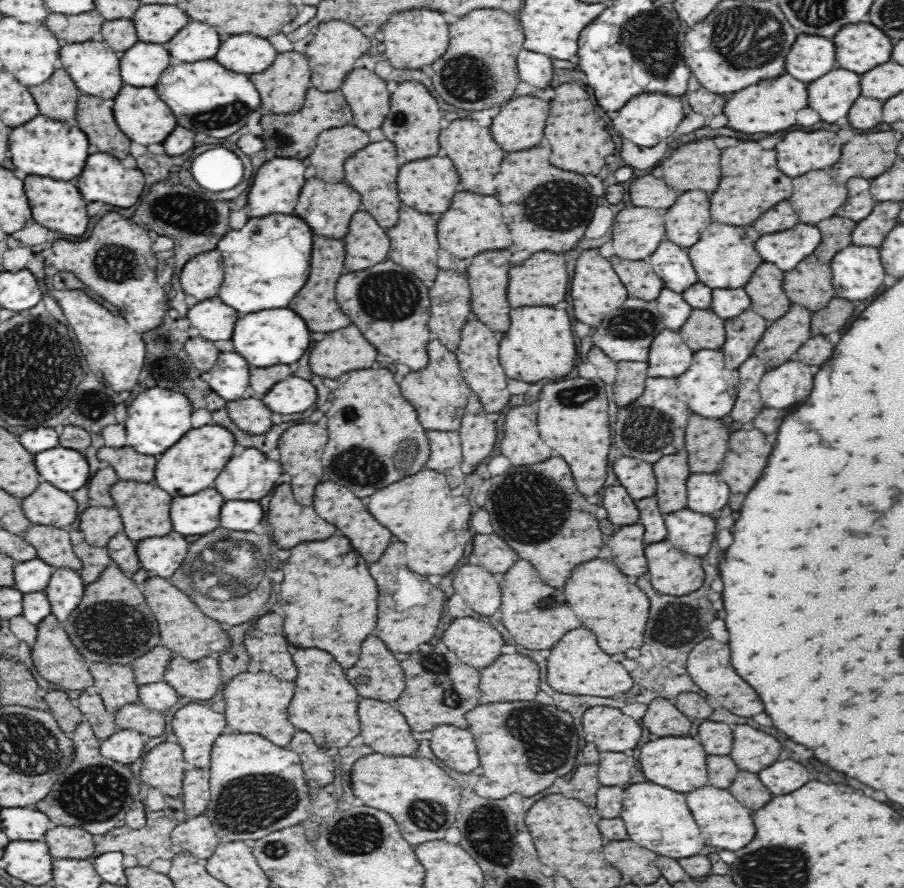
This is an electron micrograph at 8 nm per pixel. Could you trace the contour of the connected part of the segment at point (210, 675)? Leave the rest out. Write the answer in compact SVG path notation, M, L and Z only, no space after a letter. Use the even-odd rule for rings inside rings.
M173 656L166 667L163 680L180 696L208 700L213 698L222 684L222 672L219 661L204 656L196 661L188 661L180 656Z

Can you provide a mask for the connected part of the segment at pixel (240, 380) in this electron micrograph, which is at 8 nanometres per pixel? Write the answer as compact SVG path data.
M235 350L221 352L216 364L209 370L210 388L226 402L242 398L250 378L248 366L248 361Z

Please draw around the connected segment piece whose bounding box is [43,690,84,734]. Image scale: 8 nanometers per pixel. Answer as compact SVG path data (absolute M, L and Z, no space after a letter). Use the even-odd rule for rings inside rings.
M65 690L50 691L43 698L48 703L49 713L66 734L72 732L84 720L82 711L73 704L73 700L66 695Z

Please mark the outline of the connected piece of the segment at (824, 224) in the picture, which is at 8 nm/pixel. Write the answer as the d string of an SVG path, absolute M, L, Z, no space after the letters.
M834 216L834 218L826 218L822 222L816 224L822 232L822 242L820 246L814 250L814 256L818 256L818 260L826 262L826 260L832 260L832 256L846 248L848 242L850 242L850 232L854 228L854 220L850 218L840 218L840 216Z

